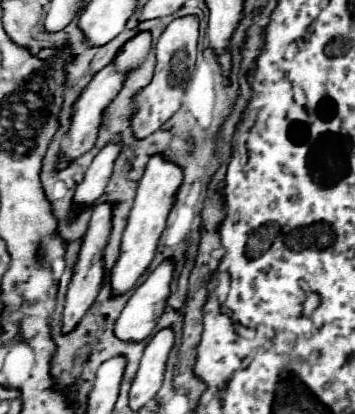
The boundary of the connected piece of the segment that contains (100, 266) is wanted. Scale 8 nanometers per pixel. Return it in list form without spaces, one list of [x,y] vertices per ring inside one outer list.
[[[104,201],[104,203],[98,203],[94,207],[94,213],[92,213],[92,221],[90,221],[90,227],[86,231],[86,237],[84,237],[84,243],[82,243],[82,249],[80,249],[80,261],[74,269],[74,277],[70,281],[70,287],[68,287],[68,293],[66,293],[66,307],[64,307],[64,331],[70,331],[76,327],[76,323],[82,319],[82,315],[88,311],[88,307],[94,303],[94,299],[98,297],[102,285],[104,285],[104,279],[106,279],[106,269],[104,269],[104,247],[108,243],[108,237],[112,233],[112,211],[114,211],[114,205]]]

